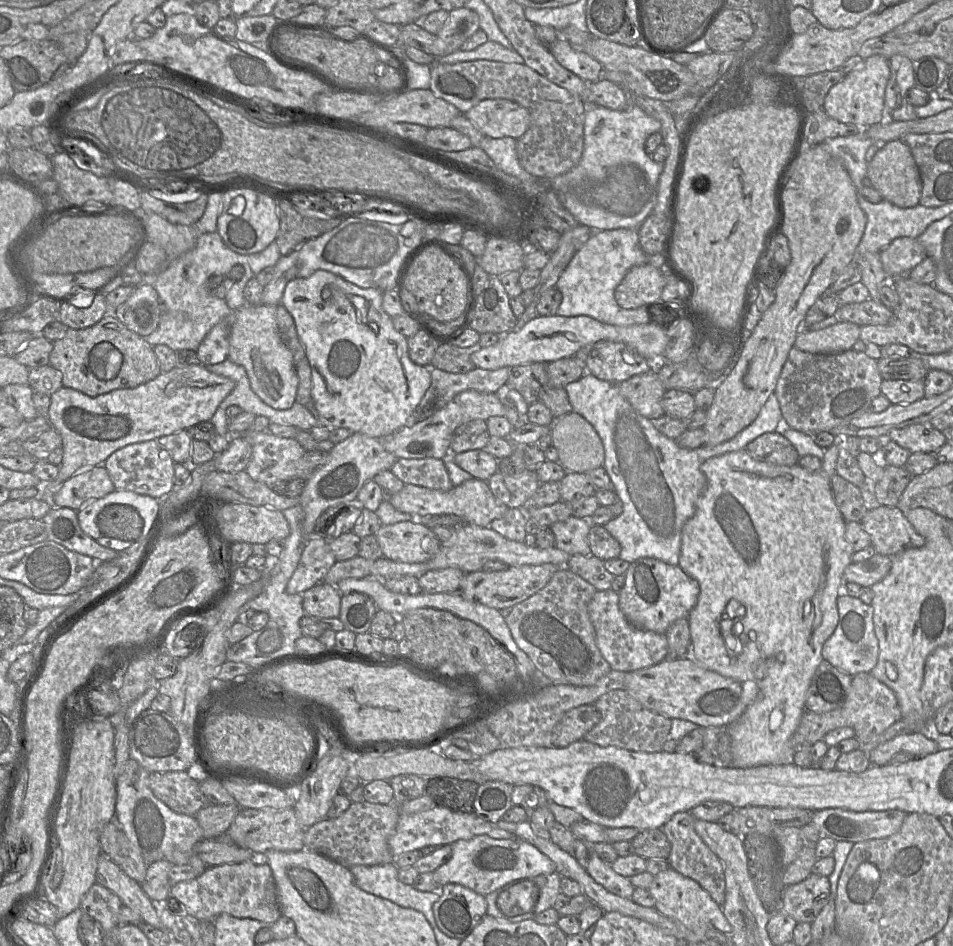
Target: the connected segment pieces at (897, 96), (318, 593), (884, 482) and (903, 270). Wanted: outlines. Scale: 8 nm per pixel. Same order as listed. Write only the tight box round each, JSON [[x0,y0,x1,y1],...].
[[884,55,915,121],[302,581,342,618],[874,465,912,507],[880,237,926,277]]

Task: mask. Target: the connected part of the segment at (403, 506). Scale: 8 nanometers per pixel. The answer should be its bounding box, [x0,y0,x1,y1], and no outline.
[386,478,509,527]

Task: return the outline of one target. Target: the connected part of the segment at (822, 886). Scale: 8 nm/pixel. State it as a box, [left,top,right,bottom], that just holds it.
[782,874,829,923]

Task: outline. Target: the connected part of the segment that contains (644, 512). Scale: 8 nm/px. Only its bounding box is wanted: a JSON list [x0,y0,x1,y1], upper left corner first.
[565,373,783,565]

